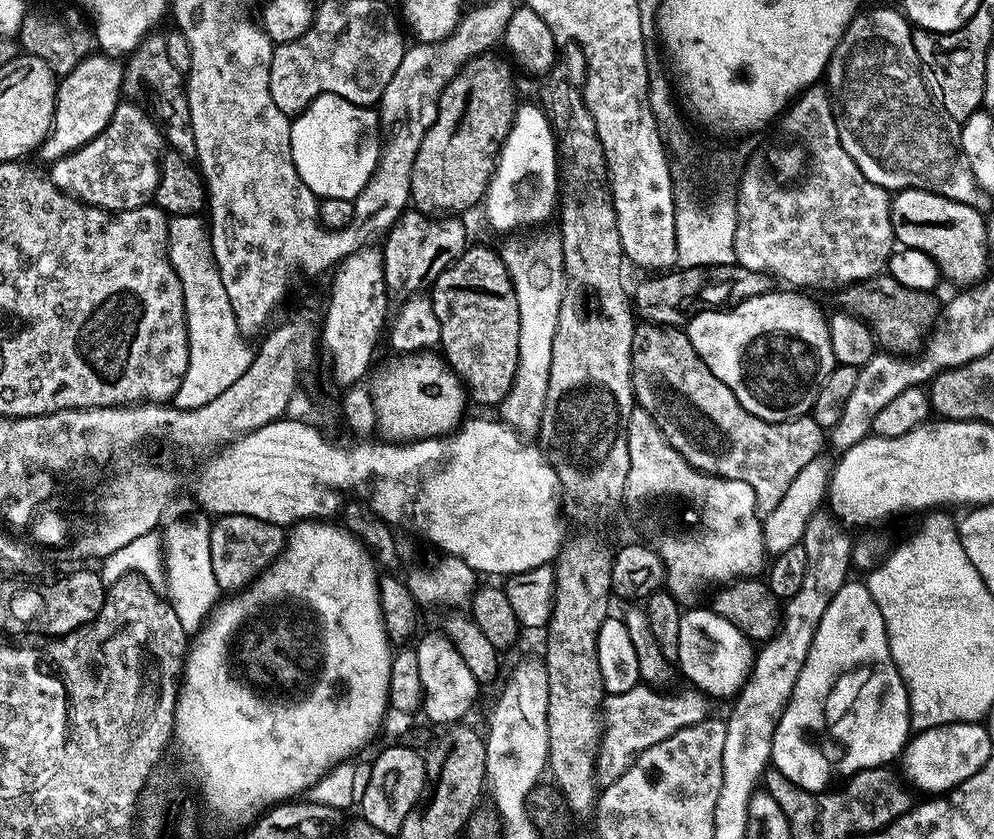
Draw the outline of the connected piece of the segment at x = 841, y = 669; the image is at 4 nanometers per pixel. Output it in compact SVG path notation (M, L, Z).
M846 583L834 594L834 602L826 606L826 614L818 622L810 654L806 654L806 666L802 666L802 674L798 674L798 682L794 682L794 690L778 722L774 767L802 790L823 792L835 776L847 778L867 768L891 765L891 760L903 753L909 739L908 691L890 654L882 610L878 610L878 602L874 602L867 583Z

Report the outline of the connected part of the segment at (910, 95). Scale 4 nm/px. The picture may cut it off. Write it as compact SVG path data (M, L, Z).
M872 8L869 12L857 12L838 42L834 56L838 64L840 60L840 72L836 66L829 67L826 84L834 90L834 122L838 126L842 150L846 150L846 154L854 158L854 166L878 186L889 190L921 188L963 204L975 205L977 185L954 139L954 132L947 128L949 125L942 119L924 79L920 59L914 50L913 31L913 25L903 11Z

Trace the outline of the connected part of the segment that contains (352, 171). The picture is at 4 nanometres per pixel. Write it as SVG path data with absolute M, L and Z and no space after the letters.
M322 94L292 120L290 146L298 178L321 201L355 201L376 175L382 151L381 125L368 116L360 116L360 112L359 104L346 102L346 98L334 94Z

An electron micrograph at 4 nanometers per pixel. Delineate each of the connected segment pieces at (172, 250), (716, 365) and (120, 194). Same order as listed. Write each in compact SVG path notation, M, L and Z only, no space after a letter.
M199 215L173 216L168 221L168 257L182 284L184 321L188 327L188 365L186 374L174 397L175 407L178 408L206 406L206 402L218 398L218 394L222 394L222 390L226 390L226 386L230 386L236 381L238 375L236 359L239 356L247 357L249 355L249 341L242 335L238 322L234 318L230 298L226 298L226 286L222 286L222 278L216 269L216 259L212 257L209 229L206 227L205 221L203 224L200 219Z
M796 290L776 291L763 292L761 296L743 300L741 304L734 304L723 310L699 312L686 325L690 342L702 362L710 366L710 374L714 374L718 382L730 386L734 398L742 402L746 411L771 424L809 415L822 382L826 382L828 375L838 366L834 350L830 346L826 316L820 313L812 301L804 297L807 295Z
M122 102L114 110L110 122L104 127L102 134L98 134L90 142L83 144L77 152L71 152L69 156L64 156L51 165L52 172L50 171L50 179L53 186L60 189L65 195L72 196L73 199L80 201L82 204L89 204L91 208L103 208L106 212L125 212L126 210L134 210L135 208L140 208L144 204L149 203L149 201L153 199L156 191L156 183L160 180L161 161L158 159L162 152L160 144L162 145L162 133L156 122L152 120L152 118L148 116L139 105L131 102Z

